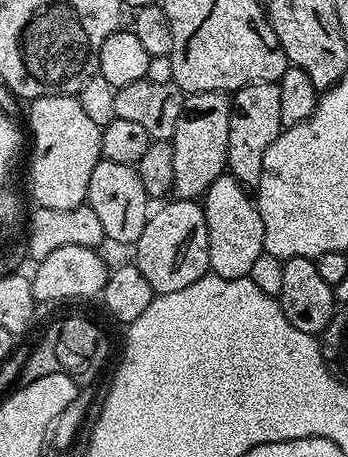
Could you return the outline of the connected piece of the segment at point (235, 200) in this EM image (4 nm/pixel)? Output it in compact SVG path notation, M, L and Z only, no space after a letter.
M229 175L217 177L204 194L204 208L208 223L209 272L224 279L249 277L256 259L266 248L264 223L260 211L245 188Z

